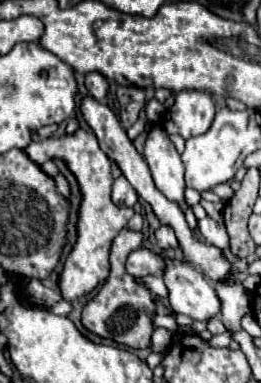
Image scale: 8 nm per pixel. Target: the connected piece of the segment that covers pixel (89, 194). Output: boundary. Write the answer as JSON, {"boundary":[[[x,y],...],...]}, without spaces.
{"boundary":[[[78,128],[74,134],[64,136],[52,136],[39,142],[31,142],[25,152],[29,158],[38,165],[47,160],[62,158],[68,168],[74,172],[74,176],[80,182],[82,188],[82,206],[80,206],[80,220],[78,220],[78,240],[72,248],[72,252],[66,258],[64,272],[60,276],[60,292],[64,300],[72,302],[76,298],[86,296],[96,286],[104,284],[110,272],[110,246],[112,240],[118,236],[122,228],[126,228],[128,220],[134,216],[132,208],[120,208],[112,202],[110,190],[112,190],[112,170],[110,170],[110,158],[104,154],[104,150],[98,146],[98,140],[92,132],[86,132],[84,128]]]}

